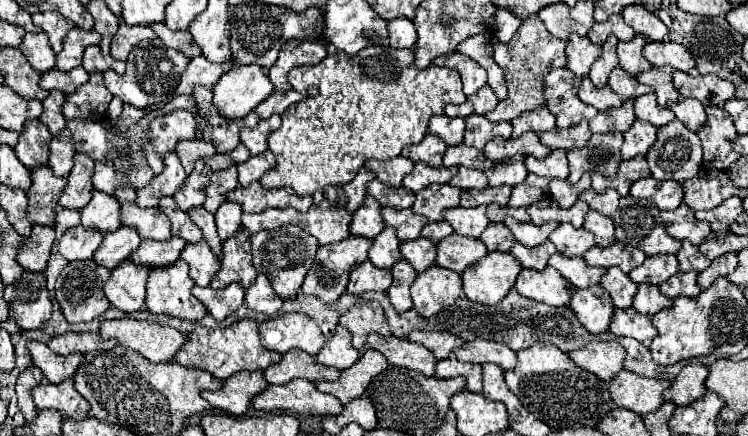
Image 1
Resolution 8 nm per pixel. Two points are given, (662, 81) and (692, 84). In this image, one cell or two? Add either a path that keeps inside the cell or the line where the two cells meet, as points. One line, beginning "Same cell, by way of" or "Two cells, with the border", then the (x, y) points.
Two cells, with the border (673, 70), (673, 84), (674, 87), (678, 90), (678, 93), (680, 93), (681, 98)

